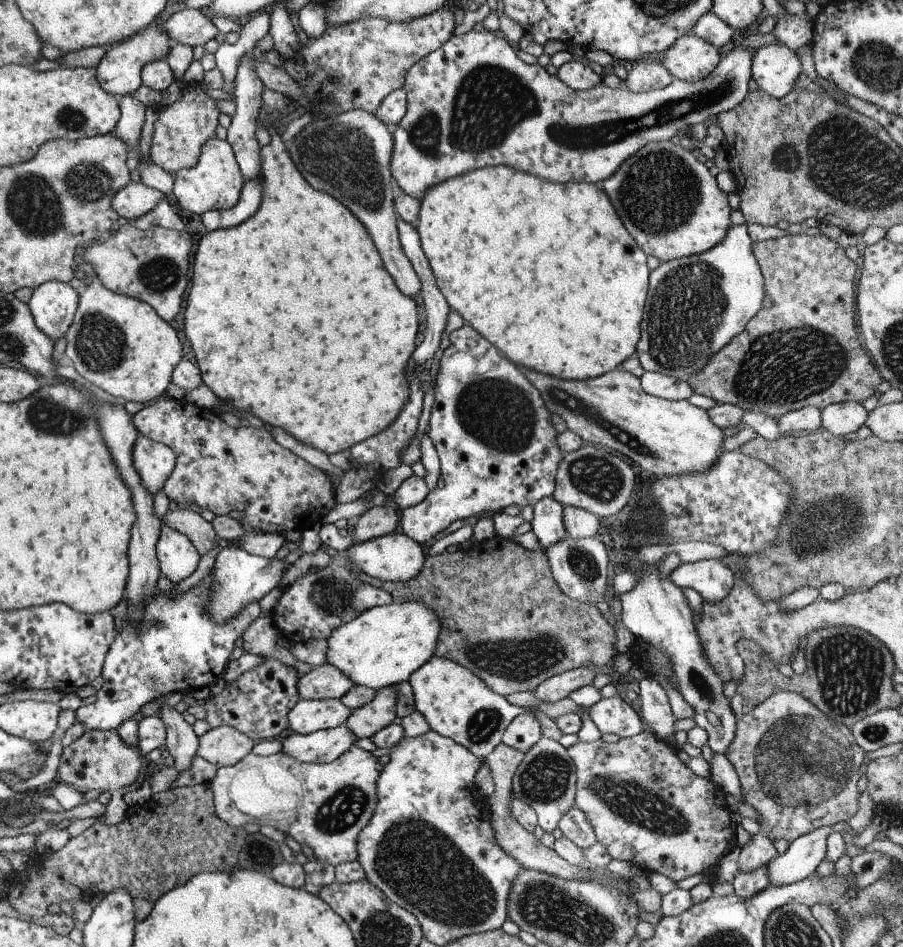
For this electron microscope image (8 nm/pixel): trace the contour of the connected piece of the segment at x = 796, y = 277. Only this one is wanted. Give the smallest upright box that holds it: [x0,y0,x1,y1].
[687,232,883,418]

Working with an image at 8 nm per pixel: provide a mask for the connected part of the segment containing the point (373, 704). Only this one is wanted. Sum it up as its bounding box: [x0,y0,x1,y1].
[344,685,397,741]

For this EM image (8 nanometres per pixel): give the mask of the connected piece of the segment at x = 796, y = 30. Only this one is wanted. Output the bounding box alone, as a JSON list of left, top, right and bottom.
[772,15,812,52]

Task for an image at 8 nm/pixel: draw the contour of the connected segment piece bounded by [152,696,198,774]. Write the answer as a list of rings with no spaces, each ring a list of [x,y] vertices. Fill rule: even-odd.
[[[159,696],[152,702],[161,704],[158,718],[164,725],[163,748],[173,759],[171,767],[181,774],[189,769],[191,760],[196,756],[198,737],[193,733],[192,726],[183,720],[175,708],[167,706],[163,698]]]

